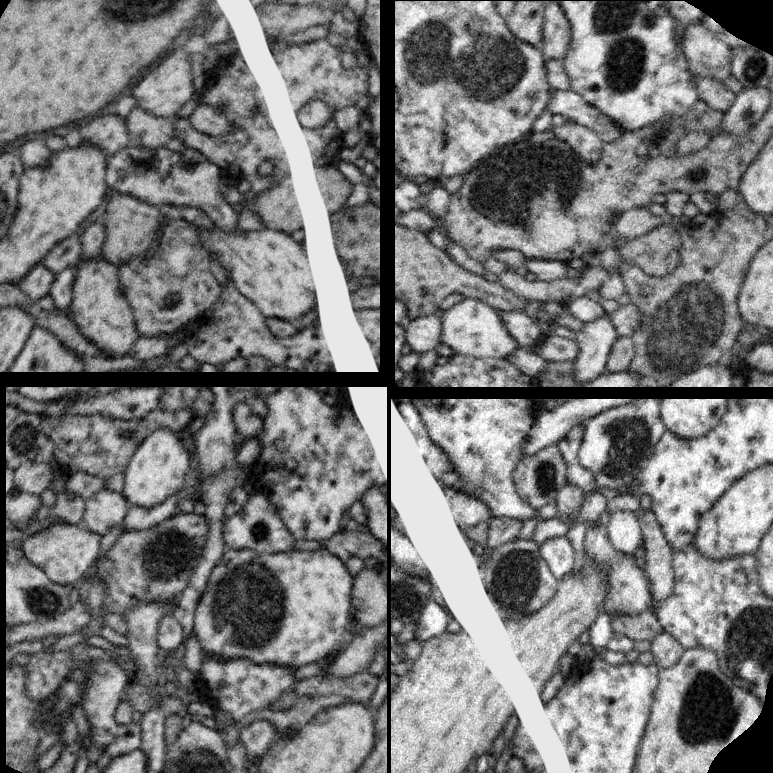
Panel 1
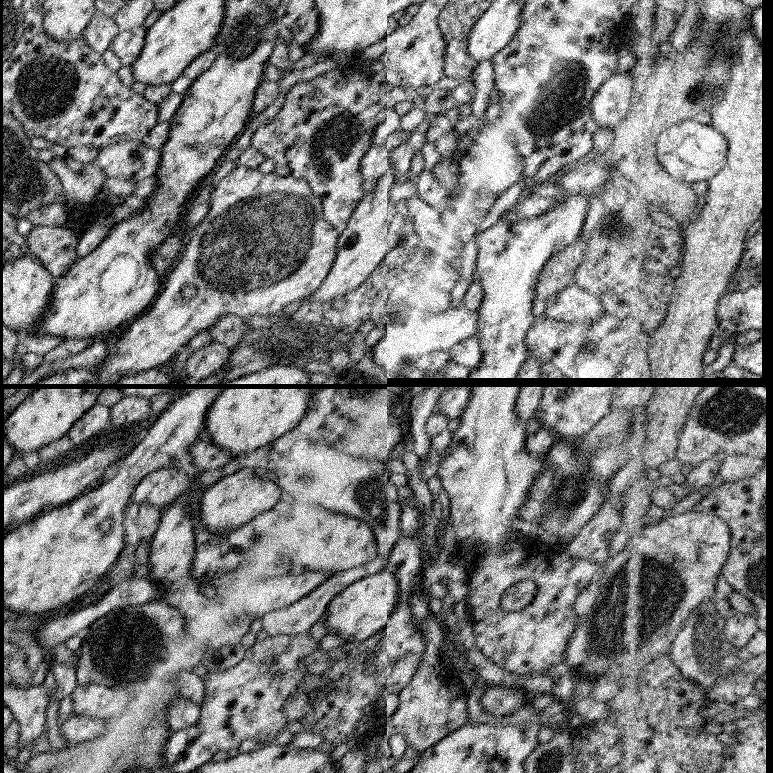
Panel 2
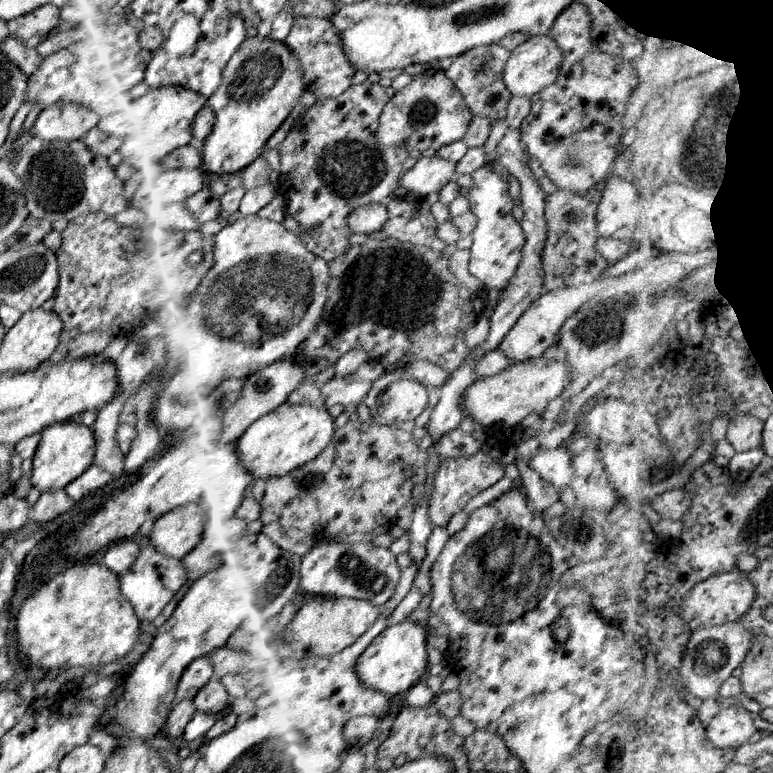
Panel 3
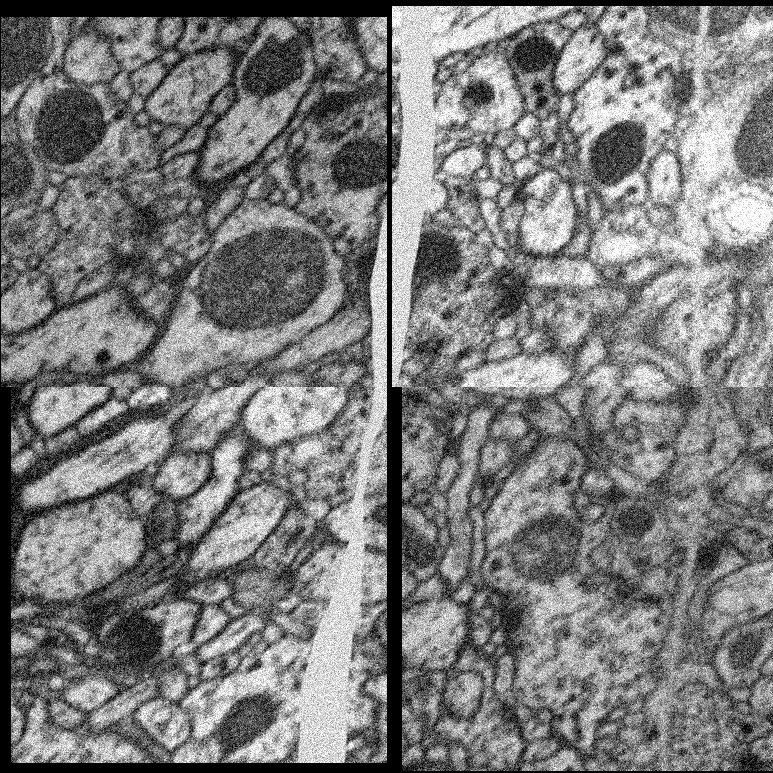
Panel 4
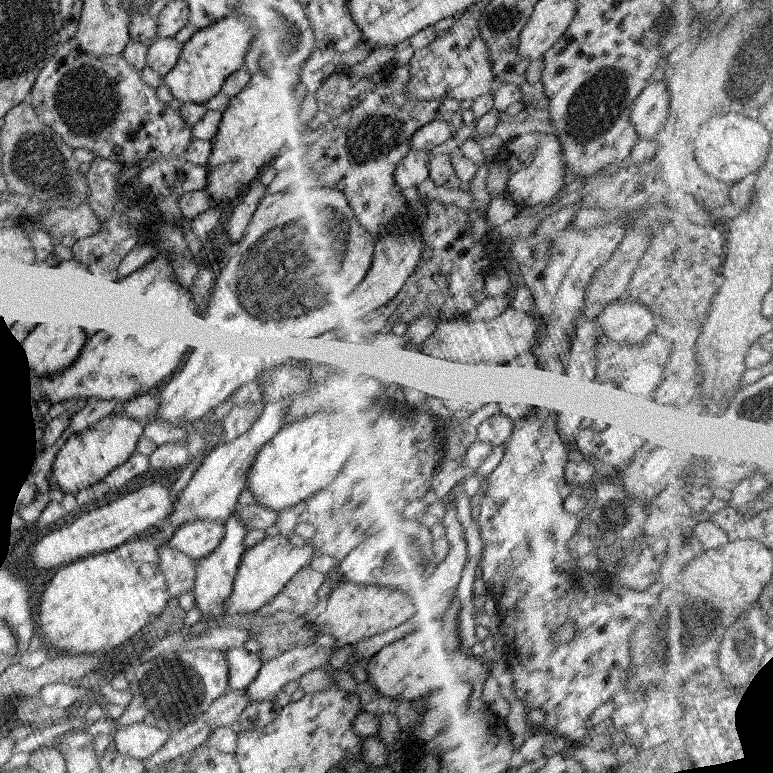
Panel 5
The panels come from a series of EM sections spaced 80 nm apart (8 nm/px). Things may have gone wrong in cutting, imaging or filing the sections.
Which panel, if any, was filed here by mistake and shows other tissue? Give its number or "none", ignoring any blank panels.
1

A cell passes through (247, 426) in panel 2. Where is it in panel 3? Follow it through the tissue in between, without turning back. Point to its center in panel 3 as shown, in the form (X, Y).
(290, 435)

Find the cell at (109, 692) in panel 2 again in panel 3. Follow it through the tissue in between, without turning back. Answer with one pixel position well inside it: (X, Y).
(86, 762)

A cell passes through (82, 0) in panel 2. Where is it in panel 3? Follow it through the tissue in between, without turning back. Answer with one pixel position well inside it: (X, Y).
(62, 121)

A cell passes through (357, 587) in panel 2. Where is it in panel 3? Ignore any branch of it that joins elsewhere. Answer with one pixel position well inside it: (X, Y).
(396, 659)

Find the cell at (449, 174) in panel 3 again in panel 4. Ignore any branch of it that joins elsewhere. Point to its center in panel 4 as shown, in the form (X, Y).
(464, 163)

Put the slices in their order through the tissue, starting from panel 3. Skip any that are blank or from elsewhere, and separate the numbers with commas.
3, 4, 5, 2

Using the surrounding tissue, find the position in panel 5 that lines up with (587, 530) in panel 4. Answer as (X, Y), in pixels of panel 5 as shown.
(574, 520)

